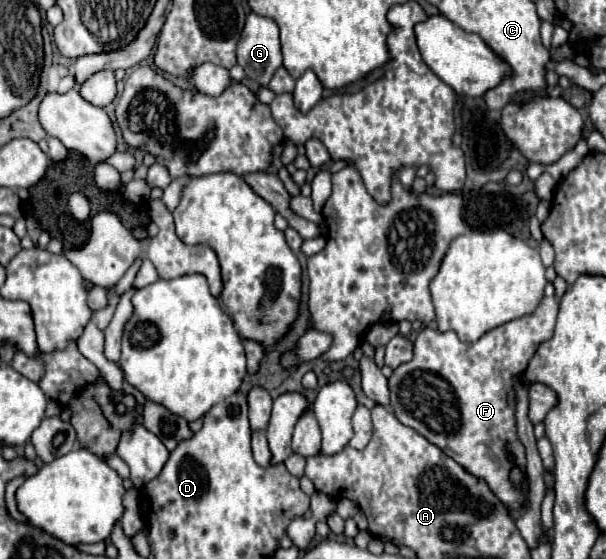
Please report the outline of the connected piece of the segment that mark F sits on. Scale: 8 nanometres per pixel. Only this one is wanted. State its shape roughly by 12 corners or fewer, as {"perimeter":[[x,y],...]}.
{"perimeter":[[556,298],[476,342],[424,326],[388,380],[396,418],[512,510],[512,384]]}

